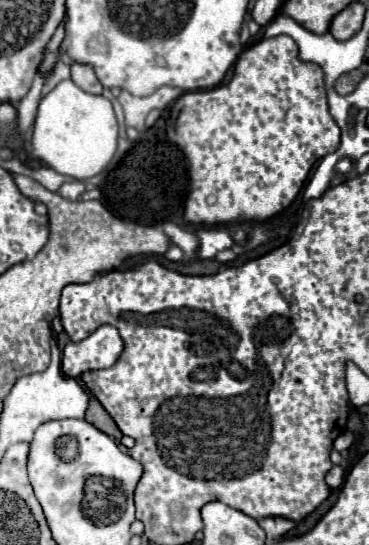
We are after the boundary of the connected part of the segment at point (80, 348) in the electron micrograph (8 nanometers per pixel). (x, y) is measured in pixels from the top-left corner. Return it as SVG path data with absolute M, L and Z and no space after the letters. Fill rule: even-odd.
M102 325L80 343L68 343L62 351L62 373L80 377L84 371L112 367L124 351L124 341L116 327Z

